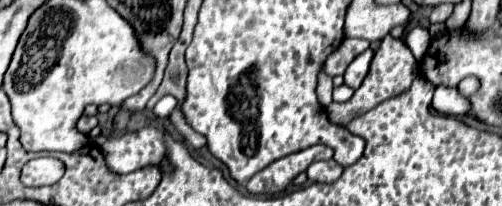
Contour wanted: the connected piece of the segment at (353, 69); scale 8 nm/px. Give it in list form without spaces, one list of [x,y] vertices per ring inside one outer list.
[[[369,48],[369,50],[365,50],[363,54],[359,54],[359,56],[349,64],[349,68],[347,68],[345,76],[343,76],[347,86],[351,86],[353,90],[357,90],[357,88],[361,86],[363,78],[367,76],[367,70],[369,70],[369,62],[371,62],[371,58],[373,58],[373,50]]]

